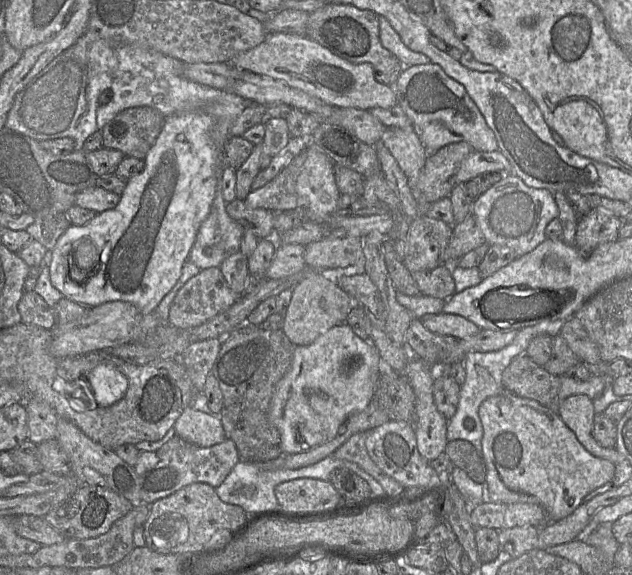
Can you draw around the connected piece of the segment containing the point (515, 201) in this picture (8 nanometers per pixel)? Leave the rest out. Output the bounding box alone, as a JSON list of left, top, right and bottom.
[472,174,558,256]

